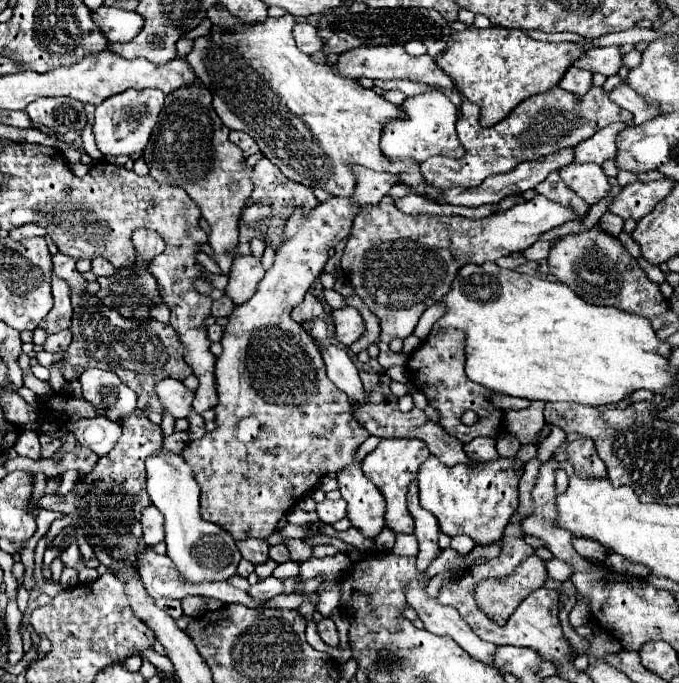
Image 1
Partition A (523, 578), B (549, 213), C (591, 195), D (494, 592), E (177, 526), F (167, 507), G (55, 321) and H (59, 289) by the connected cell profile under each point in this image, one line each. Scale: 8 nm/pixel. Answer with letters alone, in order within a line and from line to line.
A D
B
C
E F
G H

